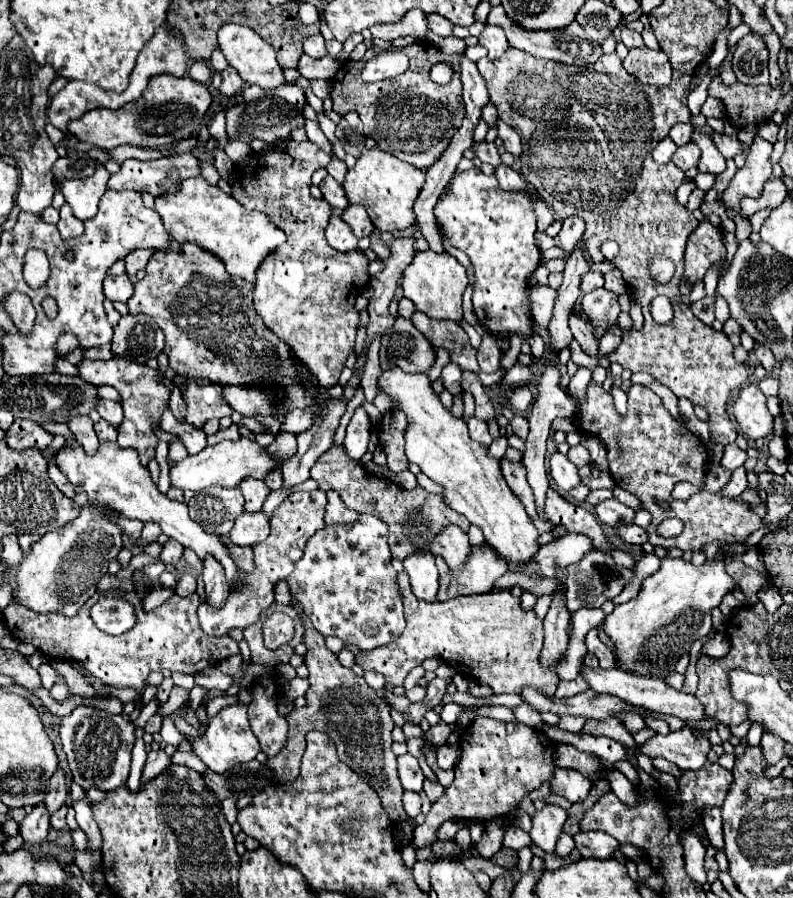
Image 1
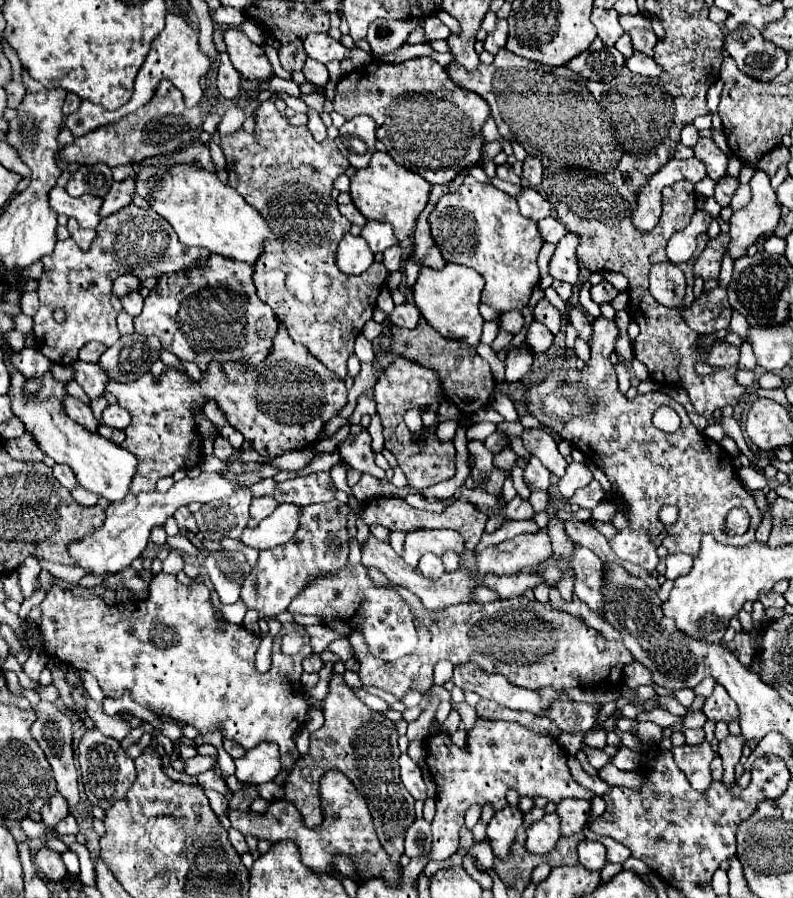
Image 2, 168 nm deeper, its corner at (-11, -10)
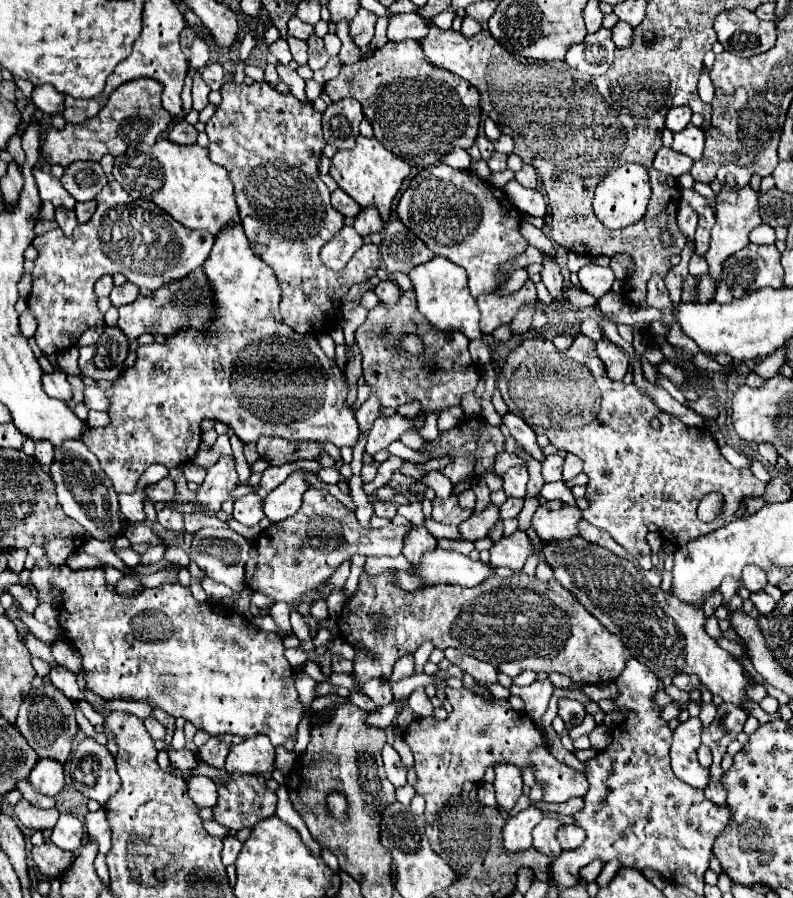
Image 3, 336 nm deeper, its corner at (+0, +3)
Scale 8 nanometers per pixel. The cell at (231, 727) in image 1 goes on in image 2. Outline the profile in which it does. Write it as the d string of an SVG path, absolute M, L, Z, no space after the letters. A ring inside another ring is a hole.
M261 742L247 750L241 758L235 758L235 776L239 782L265 784L271 782L279 770L279 748L271 742Z

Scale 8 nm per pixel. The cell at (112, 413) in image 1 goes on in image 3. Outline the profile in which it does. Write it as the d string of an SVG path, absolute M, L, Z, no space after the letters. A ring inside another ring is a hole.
M86 387L84 389L84 405L92 411L106 411L108 409L108 397L98 387Z

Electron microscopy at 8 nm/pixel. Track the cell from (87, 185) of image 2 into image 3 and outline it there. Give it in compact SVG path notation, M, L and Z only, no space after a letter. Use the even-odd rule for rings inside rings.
M74 161L62 175L64 189L76 199L76 201L92 201L100 189L108 183L106 175L100 167L100 163L94 161Z

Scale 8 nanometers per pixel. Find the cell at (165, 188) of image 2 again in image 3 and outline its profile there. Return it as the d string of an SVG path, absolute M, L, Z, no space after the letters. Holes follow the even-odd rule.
M160 137L154 145L132 147L118 155L112 175L132 199L156 203L188 229L204 229L216 235L224 225L240 223L232 181L226 169L212 163L208 149L200 145L178 145Z

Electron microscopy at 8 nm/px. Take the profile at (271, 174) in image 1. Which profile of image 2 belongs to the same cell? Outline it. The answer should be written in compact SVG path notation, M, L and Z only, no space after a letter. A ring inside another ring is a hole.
M265 100L259 106L253 134L243 132L241 128L235 134L225 136L221 140L221 148L227 160L229 186L235 188L247 200L247 204L267 216L267 222L271 222L275 234L279 234L279 242L267 242L263 258L259 258L255 264L253 282L259 300L273 308L277 320L287 328L293 342L303 344L319 362L323 362L333 374L345 380L347 360L353 354L355 338L361 334L365 322L371 320L375 300L389 274L381 262L375 262L367 272L359 276L347 276L337 266L337 244L341 236L351 228L351 222L337 210L337 202L331 198L331 190L333 180L347 172L347 158L339 152L333 140L327 138L325 142L315 142L305 126L291 126L271 100Z

